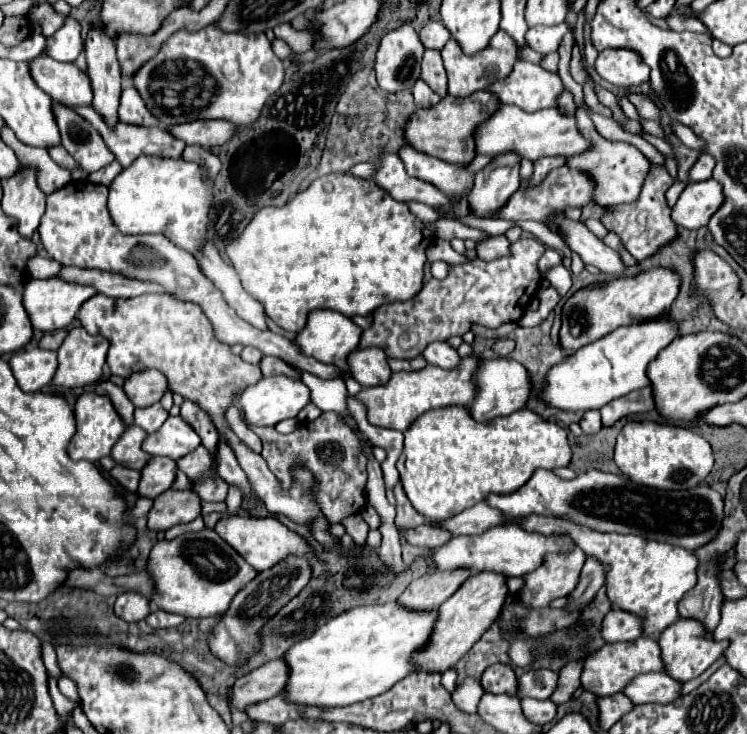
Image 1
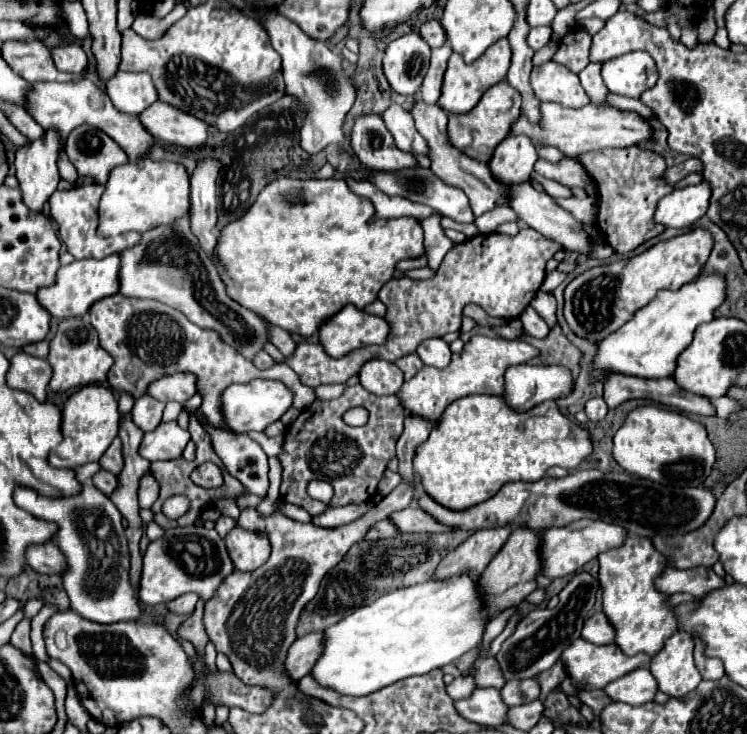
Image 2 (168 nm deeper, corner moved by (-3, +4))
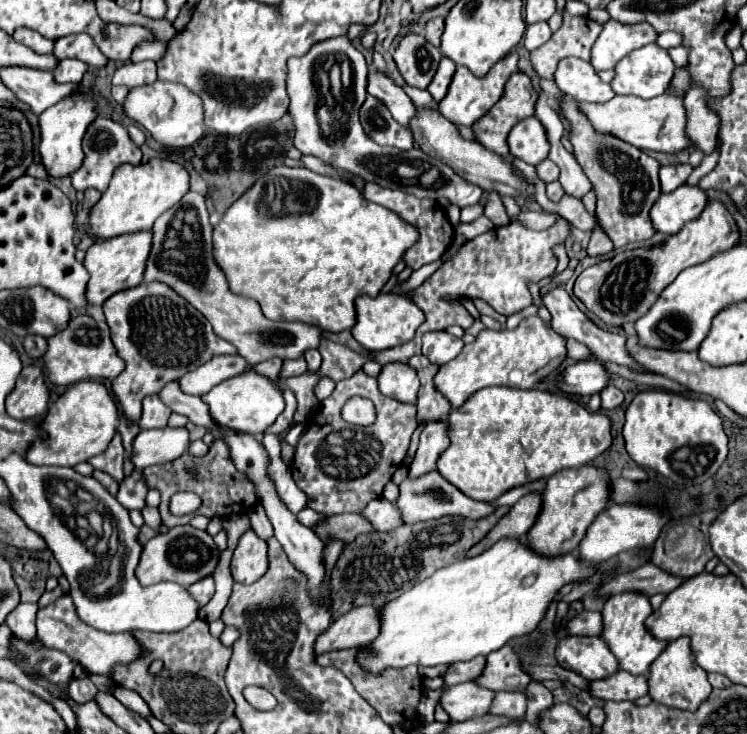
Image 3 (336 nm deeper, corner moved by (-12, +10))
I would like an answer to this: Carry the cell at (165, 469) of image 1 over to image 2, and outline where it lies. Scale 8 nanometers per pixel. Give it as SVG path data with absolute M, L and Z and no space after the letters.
M145 474L139 486L139 506L149 508L157 500L157 496L159 496L159 484L151 474Z

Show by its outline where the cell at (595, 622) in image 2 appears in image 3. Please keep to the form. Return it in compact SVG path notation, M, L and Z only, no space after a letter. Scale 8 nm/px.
M580 612L570 624L570 634L574 636L600 636L604 630L600 612Z

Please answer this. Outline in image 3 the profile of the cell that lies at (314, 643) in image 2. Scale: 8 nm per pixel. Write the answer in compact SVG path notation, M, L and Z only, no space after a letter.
M356 606L336 618L314 642L316 656L332 650L356 648L376 638L376 606Z

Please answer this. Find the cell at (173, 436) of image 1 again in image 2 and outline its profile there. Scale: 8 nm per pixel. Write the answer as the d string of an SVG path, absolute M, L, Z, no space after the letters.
M161 422L153 432L147 432L143 436L139 456L143 456L149 462L175 460L181 456L189 440L189 432L179 428L177 422Z

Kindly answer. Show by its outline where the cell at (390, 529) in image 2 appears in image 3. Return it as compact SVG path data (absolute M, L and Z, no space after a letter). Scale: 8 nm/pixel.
M340 514L340 516L334 516L328 522L316 526L314 532L320 538L324 538L324 536L328 538L328 536L336 534L342 540L350 542L360 534L368 534L368 532L376 532L376 530L372 526L372 522L364 522L364 518L360 514Z

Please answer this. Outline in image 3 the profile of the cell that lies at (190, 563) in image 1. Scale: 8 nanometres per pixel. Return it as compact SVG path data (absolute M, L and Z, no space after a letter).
M190 524L170 528L164 534L154 536L144 544L140 566L136 568L136 576L142 586L152 586L158 582L176 582L184 588L190 584L210 576L218 564L220 550L214 544L214 538L206 530L196 530Z

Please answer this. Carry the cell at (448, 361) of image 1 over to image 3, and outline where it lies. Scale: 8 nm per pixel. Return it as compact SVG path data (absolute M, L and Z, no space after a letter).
M426 332L422 342L424 342L422 354L438 366L454 360L464 346L464 342L460 338L448 334L448 332Z

